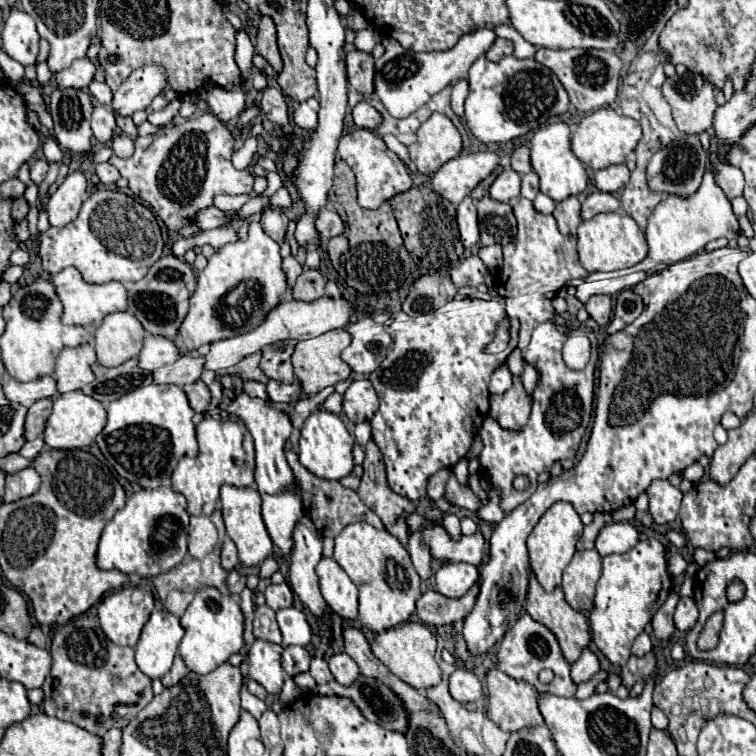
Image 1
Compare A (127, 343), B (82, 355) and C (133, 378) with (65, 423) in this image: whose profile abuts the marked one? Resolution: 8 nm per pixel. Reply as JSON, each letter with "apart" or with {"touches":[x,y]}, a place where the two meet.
{"A":"apart","B":{"touches":[70,391]},"C":{"touches":[93,397]}}

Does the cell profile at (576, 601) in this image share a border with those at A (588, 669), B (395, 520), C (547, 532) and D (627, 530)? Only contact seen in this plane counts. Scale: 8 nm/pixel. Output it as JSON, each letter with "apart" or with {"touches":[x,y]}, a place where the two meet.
{"A":"apart","B":"apart","C":{"touches":[565,567]},"D":{"touches":[598,552]}}

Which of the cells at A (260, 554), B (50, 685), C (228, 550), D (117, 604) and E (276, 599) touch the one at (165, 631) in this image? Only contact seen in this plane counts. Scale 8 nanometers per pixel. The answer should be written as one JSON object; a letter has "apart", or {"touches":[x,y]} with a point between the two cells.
{"A":"apart","B":{"touches":[138,666]},"C":"apart","D":{"touches":[143,625]},"E":"apart"}

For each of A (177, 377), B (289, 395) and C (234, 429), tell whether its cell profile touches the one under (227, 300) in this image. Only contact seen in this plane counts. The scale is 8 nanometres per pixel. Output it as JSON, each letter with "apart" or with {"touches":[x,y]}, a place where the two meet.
{"A":{"touches":[187,353]},"B":"apart","C":"apart"}

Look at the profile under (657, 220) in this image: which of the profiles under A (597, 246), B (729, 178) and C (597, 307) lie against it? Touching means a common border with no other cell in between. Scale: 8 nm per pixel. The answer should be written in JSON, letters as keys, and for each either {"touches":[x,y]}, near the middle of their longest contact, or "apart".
{"A":{"touches":[647,249]},"B":{"touches":[719,185]},"C":"apart"}

